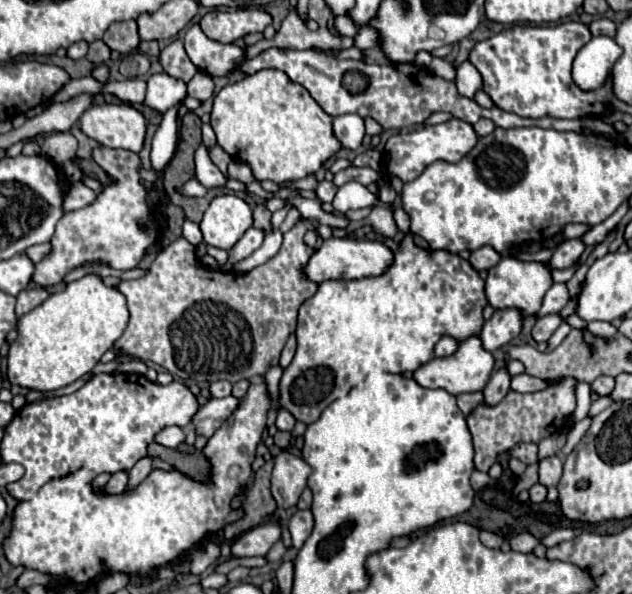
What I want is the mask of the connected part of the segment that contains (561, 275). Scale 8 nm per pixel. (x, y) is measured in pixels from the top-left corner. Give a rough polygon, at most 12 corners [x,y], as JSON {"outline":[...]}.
{"outline":[[579,267],[564,270],[552,269],[554,283],[568,282]]}

